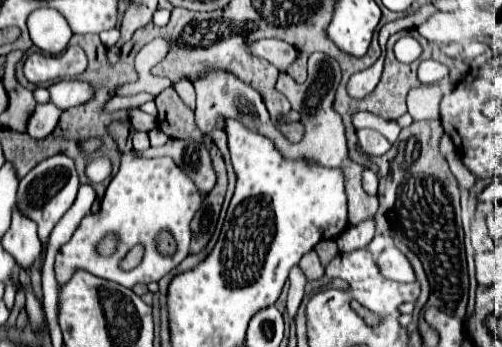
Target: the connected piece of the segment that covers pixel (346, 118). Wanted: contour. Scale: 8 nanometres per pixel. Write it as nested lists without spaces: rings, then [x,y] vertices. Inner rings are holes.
[[[418,38],[418,42],[422,44],[424,52],[422,56],[412,62],[412,64],[400,64],[396,58],[394,58],[394,52],[392,52],[392,46],[394,42],[388,42],[388,52],[386,52],[386,62],[384,62],[384,74],[378,82],[378,86],[374,88],[372,94],[368,94],[368,98],[362,98],[362,100],[344,100],[344,82],[340,82],[340,86],[336,88],[336,98],[334,98],[334,110],[342,116],[342,122],[344,122],[344,128],[346,128],[346,140],[348,140],[348,150],[350,150],[350,158],[354,158],[358,152],[358,142],[356,142],[356,132],[352,128],[352,122],[350,122],[350,116],[358,110],[366,110],[366,112],[372,112],[380,118],[386,118],[386,120],[398,120],[402,114],[406,114],[406,94],[410,88],[414,86],[420,86],[420,82],[416,82],[416,68],[422,60],[428,58],[428,40],[424,38]]]

